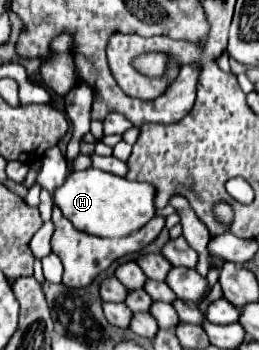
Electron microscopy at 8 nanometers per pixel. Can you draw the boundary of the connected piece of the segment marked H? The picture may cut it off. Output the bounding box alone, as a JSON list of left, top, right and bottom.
[54,168,156,238]

